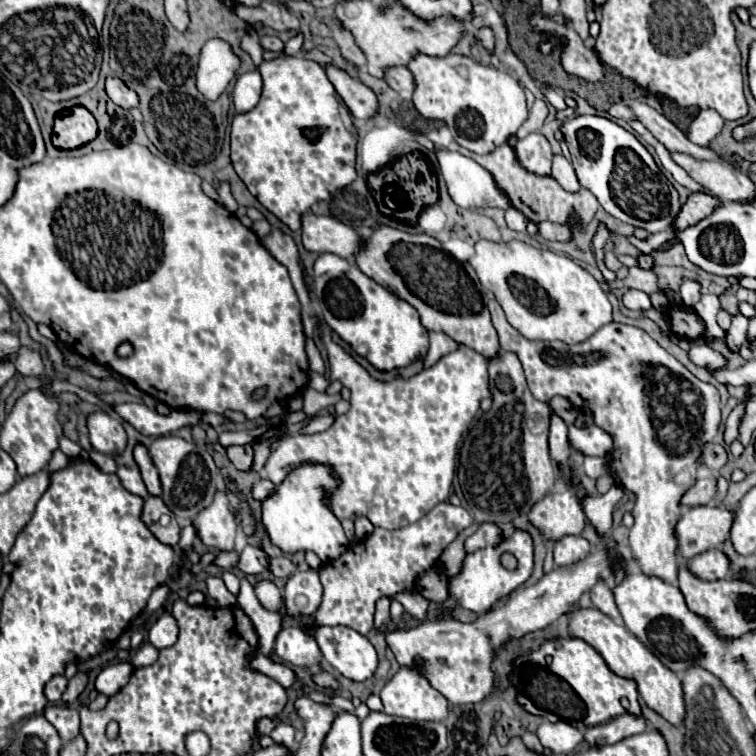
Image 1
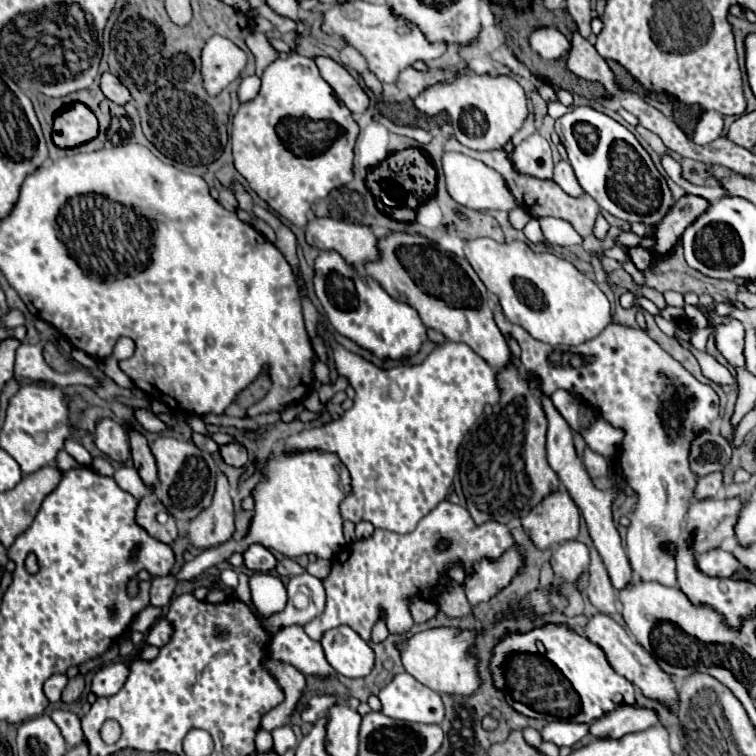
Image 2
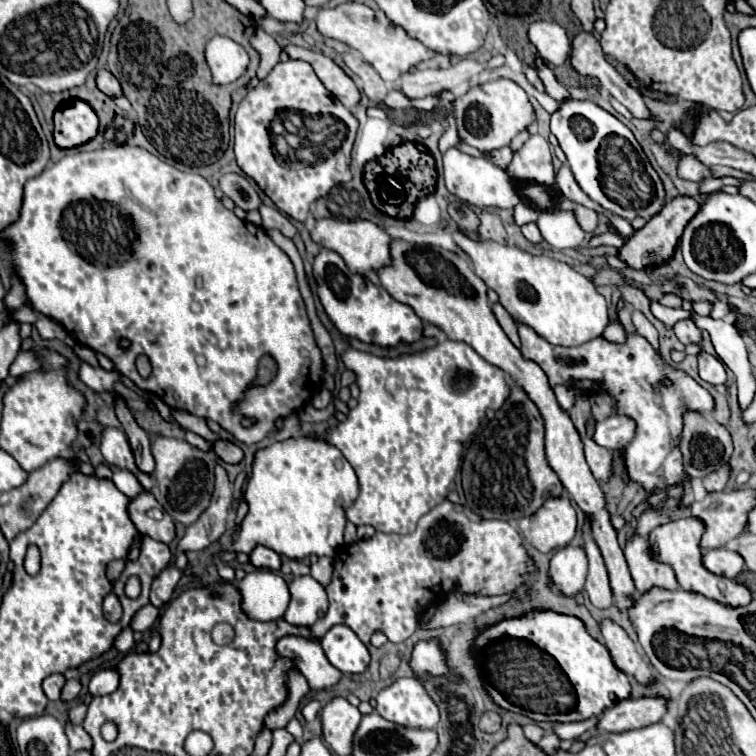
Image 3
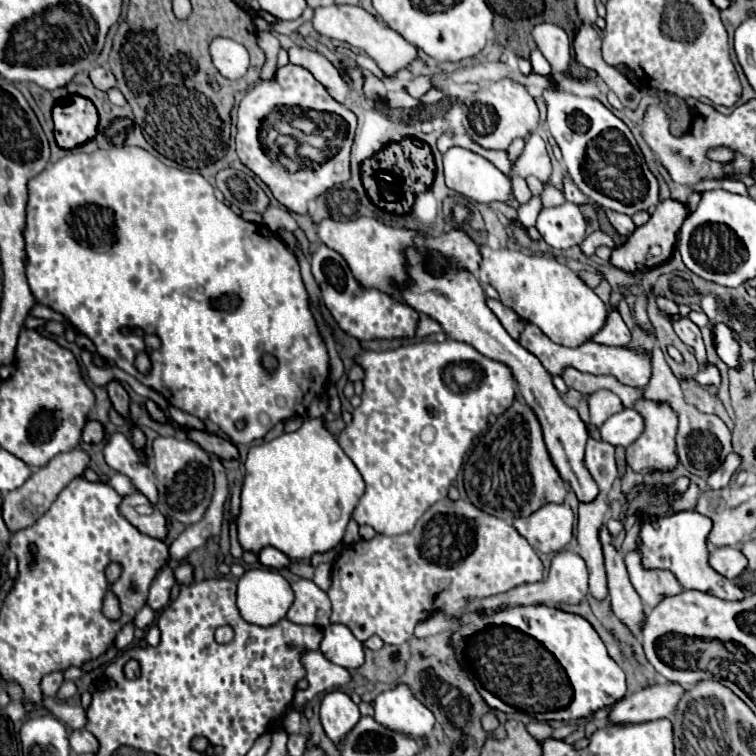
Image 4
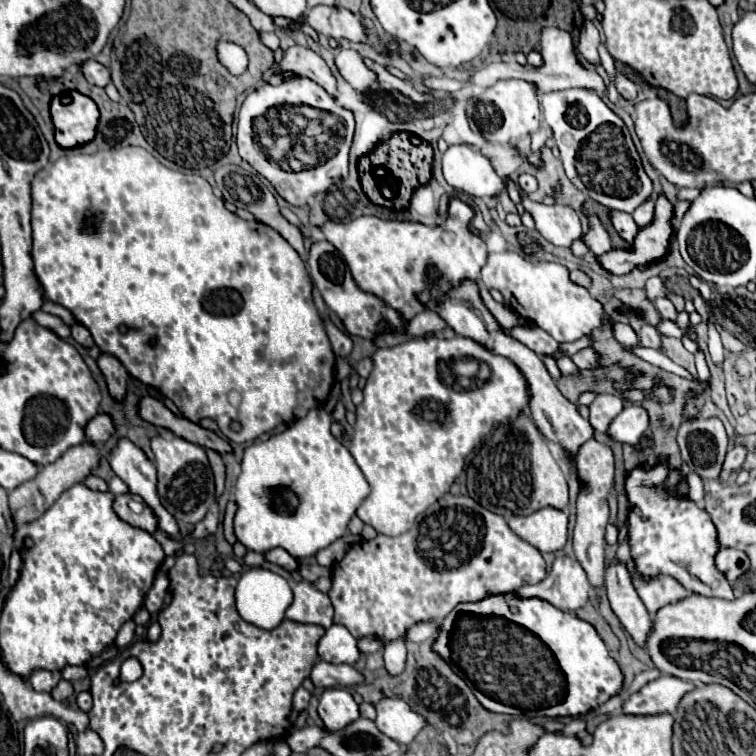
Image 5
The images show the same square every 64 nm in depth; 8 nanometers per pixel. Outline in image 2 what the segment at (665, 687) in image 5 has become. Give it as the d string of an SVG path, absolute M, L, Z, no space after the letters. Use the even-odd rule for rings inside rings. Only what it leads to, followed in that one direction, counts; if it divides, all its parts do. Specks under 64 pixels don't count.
M624 704L624 708L618 708L616 712L610 712L608 716L596 720L594 724L590 724L590 734L594 738L612 738L618 740L626 734L632 732L640 732L646 730L650 726L658 724L658 718L652 710L646 708L628 708Z

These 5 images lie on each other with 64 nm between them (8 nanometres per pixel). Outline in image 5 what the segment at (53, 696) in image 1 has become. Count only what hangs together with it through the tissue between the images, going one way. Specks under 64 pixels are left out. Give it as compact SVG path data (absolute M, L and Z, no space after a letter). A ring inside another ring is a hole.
M40 670L34 672L30 676L30 686L38 692L52 692L52 688L62 680L60 672L48 672L48 670Z

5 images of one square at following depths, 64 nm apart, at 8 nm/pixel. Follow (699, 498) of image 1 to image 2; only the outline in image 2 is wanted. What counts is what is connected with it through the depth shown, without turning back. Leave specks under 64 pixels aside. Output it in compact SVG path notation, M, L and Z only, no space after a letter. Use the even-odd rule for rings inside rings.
M712 472L698 478L698 484L694 488L694 498L700 498L700 500L716 498L720 492L722 492L722 474Z

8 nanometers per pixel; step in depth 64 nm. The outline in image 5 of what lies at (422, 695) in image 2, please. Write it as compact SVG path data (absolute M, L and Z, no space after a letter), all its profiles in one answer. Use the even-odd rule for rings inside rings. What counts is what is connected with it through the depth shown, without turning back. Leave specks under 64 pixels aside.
M384 696L376 704L376 726L394 740L400 740L400 744L408 746L416 734L428 726L428 720L410 708L408 702L404 702L402 696Z

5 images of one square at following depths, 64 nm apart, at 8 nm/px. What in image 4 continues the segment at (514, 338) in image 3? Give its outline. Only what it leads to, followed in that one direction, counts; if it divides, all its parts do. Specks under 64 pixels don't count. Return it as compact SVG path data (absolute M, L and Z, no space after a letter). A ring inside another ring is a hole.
M488 298L488 308L496 314L496 318L501 322L510 336L514 336L516 341L519 340L520 333L524 329L524 321L520 320L510 308L504 308L504 304L500 304L500 300L490 300Z

